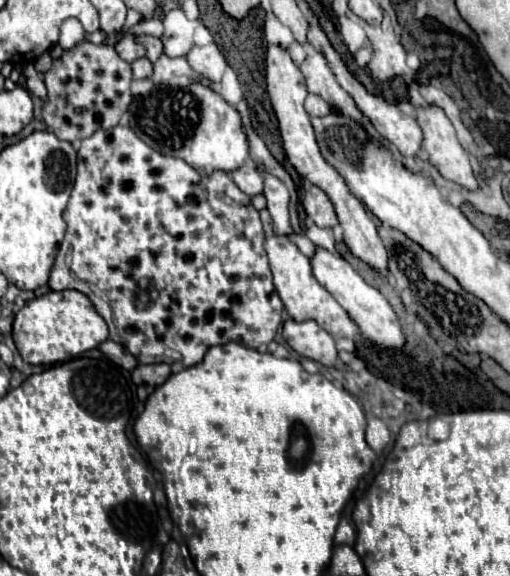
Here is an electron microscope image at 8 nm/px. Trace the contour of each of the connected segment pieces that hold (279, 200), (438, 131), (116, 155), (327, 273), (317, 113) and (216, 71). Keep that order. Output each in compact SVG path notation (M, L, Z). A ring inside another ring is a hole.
M260 167L260 173L264 177L266 207L272 215L272 223L276 227L276 233L278 235L288 235L288 233L292 233L290 219L288 219L288 199L290 199L288 189L280 179L276 179L268 171L264 171L264 167Z
M428 107L428 109L416 109L418 111L418 125L422 127L424 131L424 143L422 143L422 149L426 151L430 163L440 171L440 175L448 181L454 181L458 183L460 187L468 189L468 191L476 191L480 185L472 173L472 167L470 167L470 161L468 161L468 153L460 147L458 139L456 139L456 133L454 133L454 127L452 123L448 121L448 117L444 115L442 109L438 107Z
M116 125L112 129L98 129L94 135L82 139L82 145L78 149L78 175L74 181L74 189L72 189L68 207L64 211L64 221L66 221L68 229L66 229L64 241L60 243L56 263L50 271L48 287L52 291L76 289L76 291L84 293L94 303L96 311L104 317L110 339L114 343L122 343L122 347L126 347L126 351L130 351L138 359L138 363L160 363L160 361L164 361L166 351L176 351L180 355L182 365L190 367L190 365L198 365L202 361L204 353L214 345L236 341L236 343L242 343L244 347L256 349L260 345L268 345L274 339L278 325L282 323L284 307L272 285L272 273L270 273L268 257L264 251L262 223L260 223L258 211L254 209L250 197L236 187L236 183L230 179L230 175L226 171L214 171L214 173L202 177L186 161L176 159L176 157L166 157L166 155L154 151L152 147L148 147L142 139L138 139L134 135L134 131L130 127ZM176 293L180 293L182 297L176 299Z
M316 247L316 253L310 257L310 265L312 265L312 275L318 279L318 283L322 283L322 287L326 287L330 295L334 295L338 305L350 315L350 319L354 319L354 323L358 325L360 333L366 339L374 341L378 347L384 347L384 349L398 349L404 345L404 335L400 331L396 313L390 307L390 303L380 295L380 291L370 287L352 269L352 265L346 259L342 259L340 255L332 255L322 247Z
M308 95L304 107L306 107L310 117L324 117L324 115L330 113L330 105L322 97L318 97L318 95Z
M210 43L206 47L192 47L192 51L186 55L190 67L194 69L194 73L198 73L200 77L208 79L208 81L220 81L224 69L226 69L226 59L220 53L220 49L216 47L216 43Z

